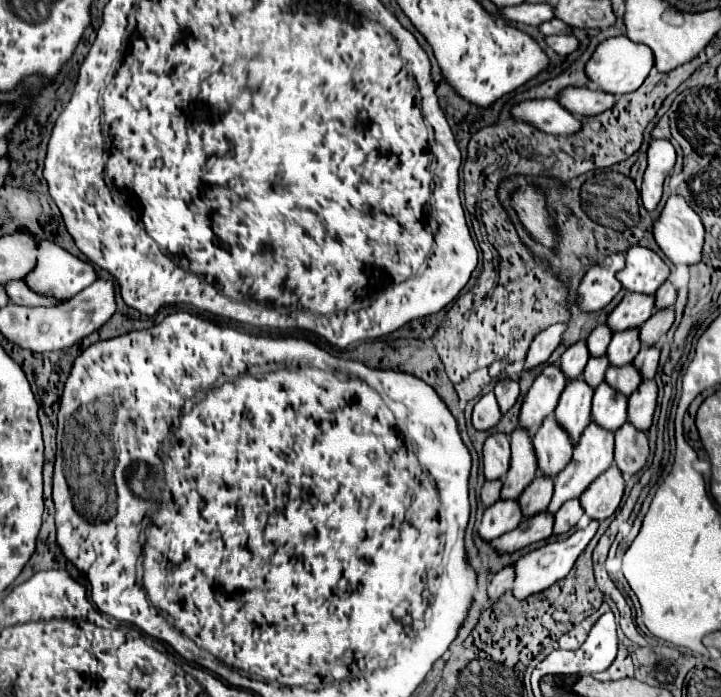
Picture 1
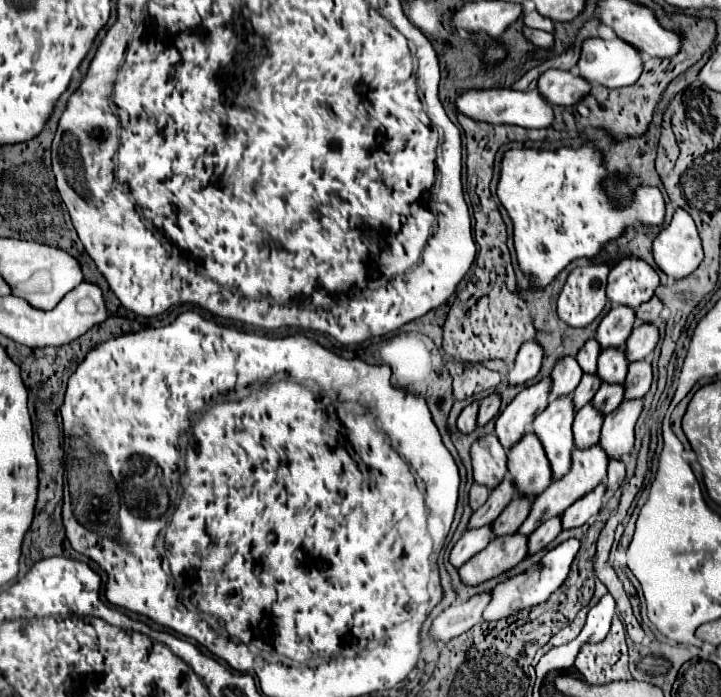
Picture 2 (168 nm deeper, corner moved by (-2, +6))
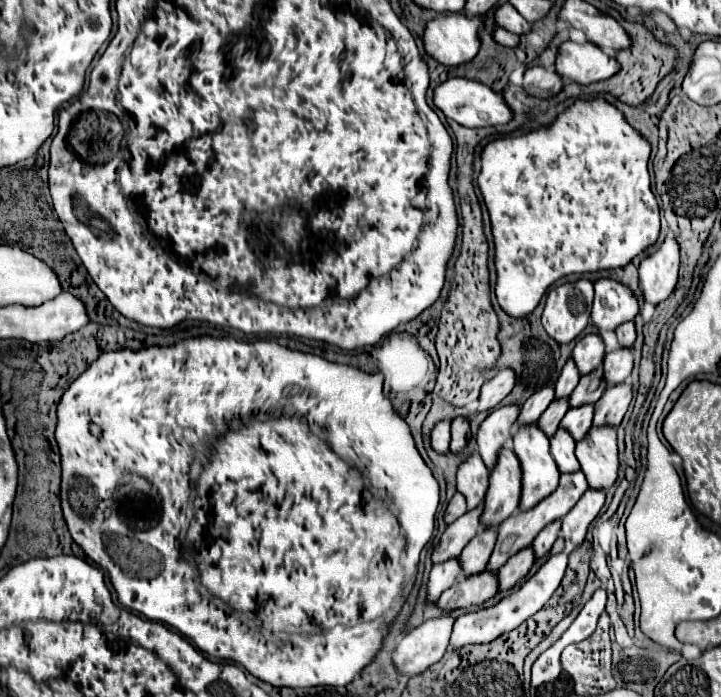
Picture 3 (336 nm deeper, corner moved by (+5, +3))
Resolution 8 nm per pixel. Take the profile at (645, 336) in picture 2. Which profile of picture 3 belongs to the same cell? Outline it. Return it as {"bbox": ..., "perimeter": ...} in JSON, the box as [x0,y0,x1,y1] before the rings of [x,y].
{"bbox":[602,347,632,385],"perimeter":[[[618,347],[616,351],[610,351],[604,355],[602,363],[602,379],[606,385],[622,383],[630,371],[632,371],[632,353],[624,347]]]}

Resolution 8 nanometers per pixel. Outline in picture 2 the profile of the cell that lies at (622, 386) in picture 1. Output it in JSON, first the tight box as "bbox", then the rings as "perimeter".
{"bbox":[593,382,625,414],"perimeter":[[[603,382],[601,388],[597,390],[597,394],[593,396],[593,406],[597,406],[601,412],[609,414],[623,402],[623,398],[625,398],[625,386],[623,384],[609,386],[609,382]]]}

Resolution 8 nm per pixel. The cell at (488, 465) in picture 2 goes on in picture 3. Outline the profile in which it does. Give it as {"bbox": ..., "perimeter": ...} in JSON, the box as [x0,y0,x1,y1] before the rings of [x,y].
{"bbox":[456,453,490,511],"perimeter":[[[478,453],[470,455],[460,465],[458,475],[456,475],[456,489],[458,489],[458,493],[462,493],[466,497],[468,511],[482,503],[486,489],[488,489],[488,477],[490,477],[490,471],[484,467]]]}

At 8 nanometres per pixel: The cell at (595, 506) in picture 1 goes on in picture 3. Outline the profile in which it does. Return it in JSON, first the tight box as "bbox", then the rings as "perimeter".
{"bbox":[532,521,560,559],"perimeter":[[[554,521],[554,523],[546,525],[546,529],[542,529],[538,533],[538,537],[532,541],[532,549],[534,549],[536,559],[544,557],[552,549],[552,545],[554,545],[554,541],[558,537],[558,531],[560,531],[560,521]]]}

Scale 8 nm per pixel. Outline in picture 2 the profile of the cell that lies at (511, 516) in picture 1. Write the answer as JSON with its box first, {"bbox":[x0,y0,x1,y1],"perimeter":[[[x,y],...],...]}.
{"bbox":[451,526,493,568],"perimeter":[[[481,526],[477,530],[467,530],[451,550],[451,564],[457,568],[463,566],[473,554],[481,552],[491,542],[491,538],[493,538],[493,534],[489,534],[489,526]]]}

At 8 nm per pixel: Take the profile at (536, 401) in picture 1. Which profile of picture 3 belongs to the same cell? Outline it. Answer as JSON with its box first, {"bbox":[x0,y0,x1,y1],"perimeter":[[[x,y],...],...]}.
{"bbox":[476,405,518,469],"perimeter":[[[506,405],[506,407],[494,409],[480,425],[476,441],[478,441],[478,453],[486,469],[492,469],[496,465],[500,449],[510,445],[512,427],[514,427],[516,417],[518,417],[518,407]]]}

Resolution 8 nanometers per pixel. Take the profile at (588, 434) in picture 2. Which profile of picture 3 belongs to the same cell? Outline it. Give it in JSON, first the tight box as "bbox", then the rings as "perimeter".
{"bbox":[550,429,580,473],"perimeter":[[[558,429],[556,435],[550,439],[550,453],[558,465],[560,473],[574,473],[580,469],[578,459],[574,455],[574,439],[564,429]]]}

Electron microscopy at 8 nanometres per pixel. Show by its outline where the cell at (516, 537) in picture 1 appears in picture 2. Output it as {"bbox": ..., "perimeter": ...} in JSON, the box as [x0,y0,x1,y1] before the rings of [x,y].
{"bbox":[459,532,529,584],"perimeter":[[[517,532],[493,538],[485,550],[477,552],[473,558],[469,558],[469,562],[465,562],[465,566],[459,568],[463,582],[481,584],[513,568],[527,556],[527,540],[529,536]]]}

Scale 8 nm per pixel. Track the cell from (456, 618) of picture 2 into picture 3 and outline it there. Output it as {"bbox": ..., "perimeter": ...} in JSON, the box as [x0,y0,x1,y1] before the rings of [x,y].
{"bbox":[392,615,454,677],"perimeter":[[[442,615],[410,631],[398,643],[392,655],[394,669],[398,669],[400,675],[414,677],[426,671],[426,667],[434,665],[438,659],[442,659],[448,647],[452,625],[454,625],[454,619],[448,615]]]}

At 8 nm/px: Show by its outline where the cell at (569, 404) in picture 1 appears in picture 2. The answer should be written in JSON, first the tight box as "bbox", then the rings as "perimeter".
{"bbox":[533,396,577,480],"perimeter":[[[571,396],[549,402],[533,422],[533,432],[545,446],[547,458],[553,468],[553,480],[569,472],[573,452],[573,414],[577,414]]]}

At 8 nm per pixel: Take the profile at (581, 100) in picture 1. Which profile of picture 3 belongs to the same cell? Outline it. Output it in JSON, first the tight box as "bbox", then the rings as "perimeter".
{"bbox":[522,67,562,97],"perimeter":[[[530,67],[524,73],[524,81],[522,81],[526,93],[538,97],[544,91],[556,95],[562,89],[562,79],[554,69],[544,69],[544,67]]]}

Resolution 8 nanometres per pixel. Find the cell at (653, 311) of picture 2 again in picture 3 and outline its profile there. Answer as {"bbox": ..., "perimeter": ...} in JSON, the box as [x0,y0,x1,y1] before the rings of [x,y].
{"bbox":[616,321,636,347],"perimeter":[[[634,321],[622,323],[622,325],[616,329],[616,335],[618,335],[618,345],[626,345],[626,347],[632,347],[632,343],[634,343],[634,339],[636,339]]]}

